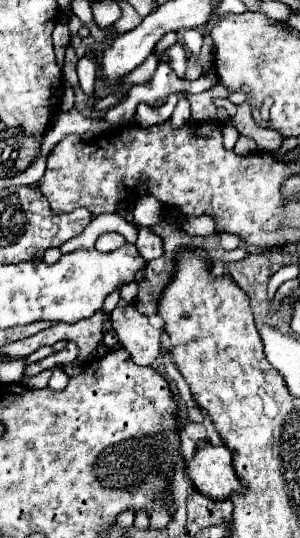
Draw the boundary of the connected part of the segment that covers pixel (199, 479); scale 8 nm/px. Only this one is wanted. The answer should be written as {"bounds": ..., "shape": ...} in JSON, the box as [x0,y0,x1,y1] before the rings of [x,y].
{"bounds":[187,444,241,500],"shape":[[[207,444],[197,448],[187,470],[195,488],[213,500],[225,500],[233,492],[241,490],[241,482],[233,472],[231,452],[225,446],[215,448]]]}

